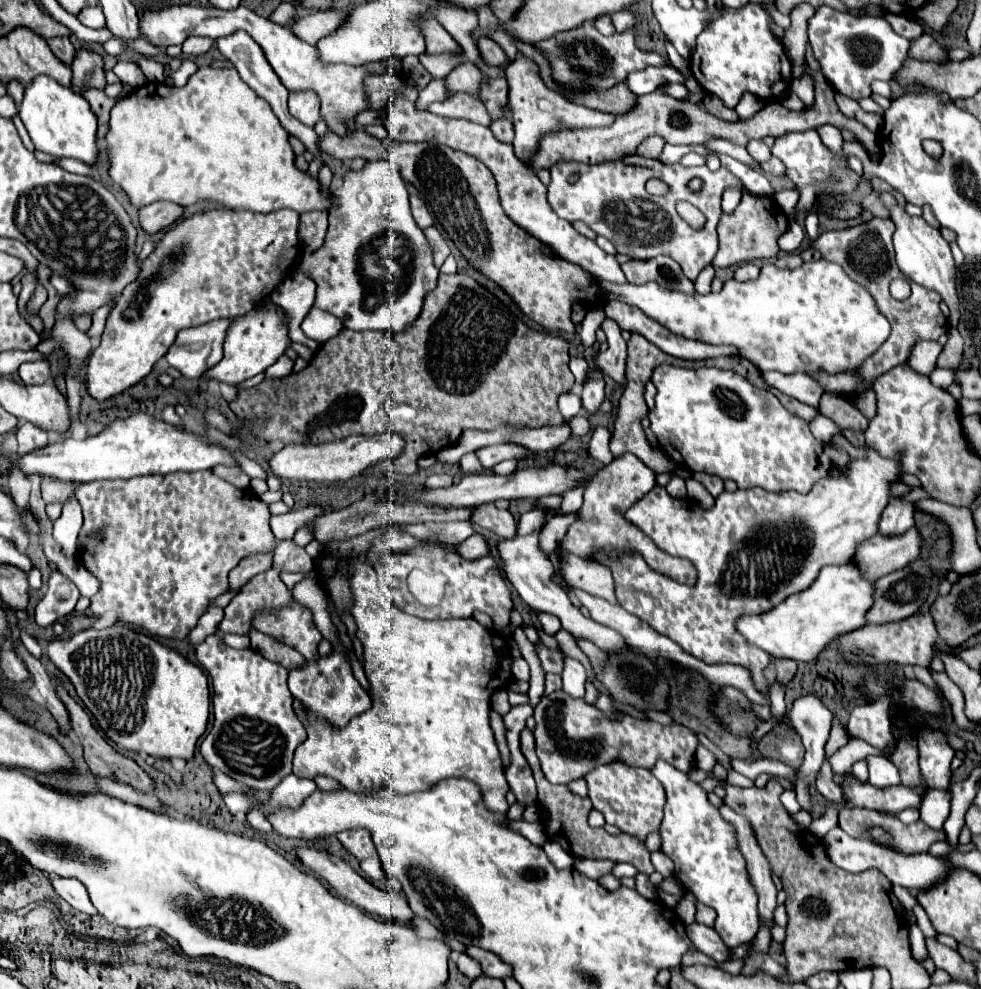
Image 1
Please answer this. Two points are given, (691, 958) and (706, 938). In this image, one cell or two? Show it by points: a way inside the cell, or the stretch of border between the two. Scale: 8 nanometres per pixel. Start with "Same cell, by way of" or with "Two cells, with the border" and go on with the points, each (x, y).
Two cells, with the border (694, 949), (698, 950), (699, 952), (703, 952), (703, 954), (706, 954), (707, 956), (709, 956), (709, 958), (713, 958), (715, 962), (719, 963)

